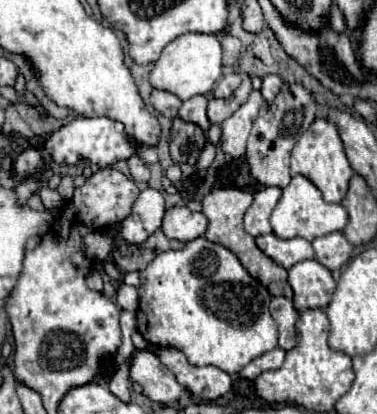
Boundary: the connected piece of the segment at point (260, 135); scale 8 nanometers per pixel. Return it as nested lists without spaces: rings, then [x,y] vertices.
[[[286,84],[284,90],[272,100],[264,102],[260,108],[260,116],[252,126],[248,138],[248,152],[246,160],[250,166],[250,174],[264,186],[278,186],[286,188],[290,184],[290,152],[298,142],[300,134],[308,130],[318,114],[318,104],[312,94],[300,84]]]

